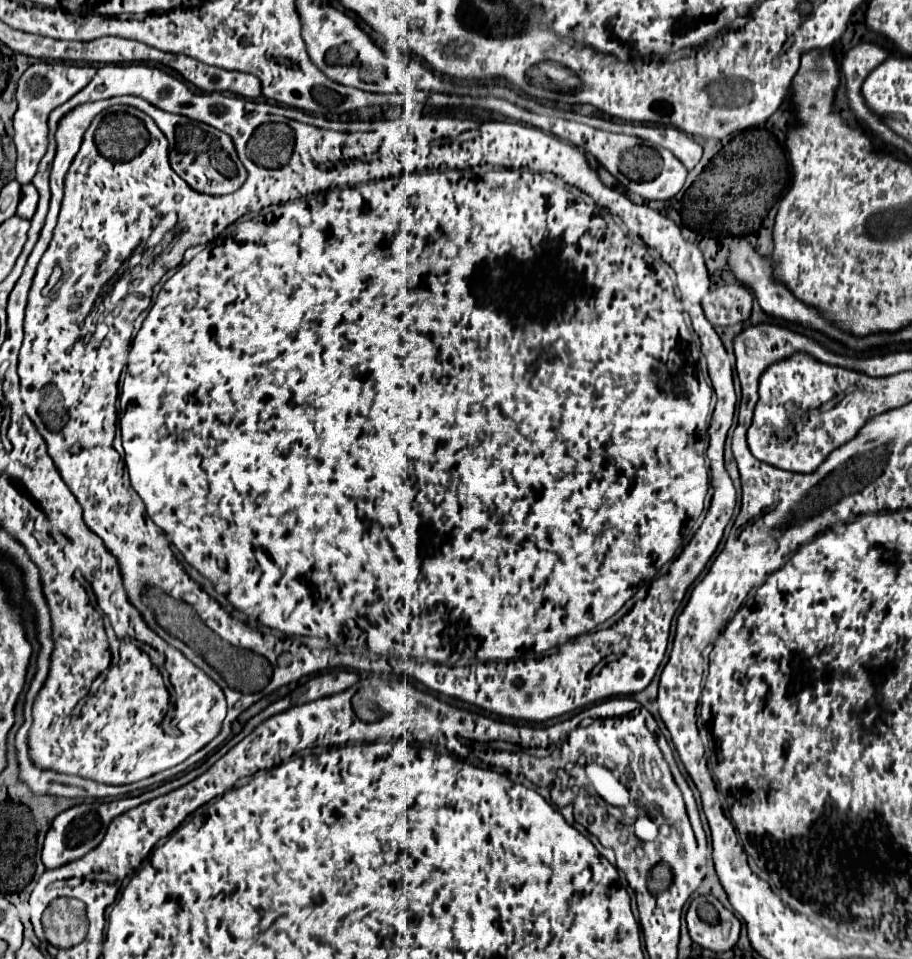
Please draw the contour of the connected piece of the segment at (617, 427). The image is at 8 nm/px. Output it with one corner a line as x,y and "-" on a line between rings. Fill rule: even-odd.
210,93
210,95
194,95
194,97
192,97
192,99
188,99
188,101
186,101
186,103
184,103
184,109
196,109
196,121
202,121
202,123
206,123
206,125
212,125
212,127
216,127
216,129
220,129
220,131
224,131
224,133
228,133
228,135
230,135
230,137
232,137
232,141
234,141
234,145
236,145
236,151
238,151
238,157
239,157
239,159
240,159
240,161
241,161
241,162
242,162
242,165
244,165
244,167
246,167
246,171
247,171
247,174
248,174
248,175
247,175
247,179
246,179
246,183
244,183
244,185
242,185
242,187
240,187
240,191
234,191
234,193
232,193
232,195
224,195
224,197
212,197
212,195
210,195
210,197
208,197
208,195
200,195
200,193
198,193
198,191
190,191
190,187
188,187
188,183
184,183
184,181
182,181
182,179
180,179
180,177
178,177
178,175
176,175
176,173
174,173
174,171
172,171
172,167
170,167
170,165
168,165
168,147
166,147
166,139
150,139
150,141
148,141
148,145
146,145
146,149
144,149
144,151
142,151
142,153
140,153
140,155
138,155
138,157
134,157
134,159
132,159
132,161
128,161
128,163
108,163
108,159
104,159
104,157
102,157
102,155
100,155
100,153
98,153
98,151
96,151
96,147
80,147
80,151
78,151
78,155
76,155
76,159
74,159
74,161
72,161
72,165
70,165
70,171
68,171
68,175
66,175
66,181
64,181
64,201
62,201
62,209
60,209
60,217
58,217
58,225
56,225
56,229
54,229
54,237
52,237
52,241
50,241
50,247
48,247
48,249
46,249
46,253
44,253
44,257
42,257
42,261
40,261
40,265
38,265
38,271
36,271
36,277
34,277
34,285
32,285
32,291
30,291
30,297
28,297
28,305
26,305
26,321
24,321
24,343
22,343
22,349
20,349
20,351
19,351
19,356
18,356
18,375
19,375
19,378
20,378
20,391
22,391
22,399
24,399
24,405
26,405
26,413
28,413
28,417
30,417
30,419
32,419
32,423
40,423
40,413
42,413
42,411
50,411
50,401
52,401
52,399
62,399
62,405
64,405
64,411
66,411
66,413
68,413
68,403
88,403
88,399
84,399
84,397
88,397
88,393
86,393
86,391
96,391
96,397
108,397
108,405
114,405
114,403
116,403
116,402
117,402
117,400
118,400
118,395
120,395
120,393
121,393
121,389
122,389
122,395
120,395
120,417
118,417
118,412
117,412
117,409
116,409
116,422
117,422
117,420
118,420
118,419
120,419
120,433
122,433
122,447
124,447
124,453
126,453
126,457
124,457
124,459
126,459
126,467
128,467
128,471
130,471
130,483
132,483
132,487
134,487
134,491
132,491
132,487
130,487
130,485
128,485
128,477
126,477
126,473
124,473
124,475
112,475
112,477
110,477
110,517
112,517
112,519
110,519
110,523
108,523
108,521
100,521
100,523
102,523
102,525
98,525
98,529
106,529
106,527
108,527
108,531
94,531
94,533
96,533
96,535
98,535
98,537
100,537
100,539
102,539
102,541
104,541
104,545
106,545
106,547
108,547
108,549
110,549
110,553
112,553
112,555
114,555
114,557
116,557
116,561
118,561
118,565
120,565
120,575
122,575
122,583
124,583
124,587
126,587
126,591
128,591
128,599
130,599
130,603
132,603
132,605
134,605
134,607
136,607
136,609
140,609
140,613
142,613
142,617
144,617
144,619
146,619
146,623
148,623
148,627
150,627
150,629
152,629
152,631
156,631
156,633
158,633
158,635
160,635
160,637
162,637
162,639
164,639
164,641
168,641
168,643
170,643
170,645
172,645
172,647
176,647
176,649
180,649
180,651
182,651
182,653
184,653
184,655
186,655
186,657
188,657
188,659
190,659
190,661
192,661
192,663
194,663
194,665
196,665
196,667
200,667
200,669
202,669
202,671
204,671
204,673
206,673
206,675
208,675
208,677
210,677
210,679
214,679
214,681
216,681
216,683
218,683
218,685
220,685
220,687
222,687
222,691
224,691
224,695
226,695
226,701
228,701
228,715
226,715
226,719
224,719
224,723
222,723
222,731
226,731
226,733
230,733
230,723
232,723
232,721
234,721
234,719
236,719
236,717
238,717
238,715
240,715
240,713
242,713
242,711
244,711
244,709
248,709
248,707
250,707
250,705
252,705
252,703
256,703
256,701
258,701
258,699
262,699
262,693
254,693
254,695
244,695
244,693
240,693
240,691
234,691
234,689
230,689
230,687
228,687
228,685
226,685
226,681
224,681
224,679
220,679
220,675
218,675
218,673
216,673
216,671
214,671
214,669
212,669
212,667
208,667
208,663
204,663
204,659
200,659
200,655
196,655
196,653
194,653
194,651
193,651
193,650
192,650
192,649
191,649
191,648
189,648
189,646
187,646
187,645
184,645
184,643
182,643
182,641
180,641
180,640
179,640
179,639
177,639
177,638
176,638
176,637
174,637
174,636
172,636
172,635
168,635
168,633
166,633
166,631
164,631
164,629
162,629
162,627
160,627
160,625
158,625
158,623
156,623
156,619
154,619
154,613
152,613
152,609
148,609
148,607
146,607
146,605
144,605
144,603
142,603
142,598
141,598
141,597
142,597
142,594
143,594
143,592
144,592
144,590
145,590
145,589
146,589
146,588
147,588
147,587
162,587
162,589
164,589
164,593
168,593
168,595
169,595
169,596
172,596
172,597
174,597
174,598
175,598
175,599
179,599
179,598
180,598
180,595
184,595
184,597
186,597
186,593
194,593
194,595
196,595
196,599
198,599
198,601
196,601
196,603
194,603
194,605
193,605
193,607
194,607
194,609
195,609
195,610
196,610
196,612
197,612
197,613
200,613
200,617
202,617
202,619
212,619
212,631
214,631
214,633
218,633
218,635
220,635
220,637
222,637
222,639
224,639
224,641
228,641
228,643
232,643
232,645
236,645
236,647
244,647
244,649
252,649
252,651
256,651
256,653
260,653
260,655
266,655
266,657
268,657
268,659
270,659
270,663
272,663
272,665
274,665
274,667
276,667
276,663
278,663
278,657
280,657
280,653
282,653
282,651
290,651
290,655
292,655
292,659
290,659
290,665
288,665
288,667
302,667
302,677
306,677
306,675
312,675
312,673
316,673
316,671
324,671
324,669
328,669
328,667
340,667
340,665
342,665
342,667
352,667
352,669
356,669
356,671
370,671
370,673
380,673
380,675
382,675
382,673
386,673
386,675
392,675
392,673
394,673
394,675
406,675
406,677
414,677
414,679
418,679
418,681
420,681
420,683
424,683
424,685
426,685
426,687
428,687
428,689
432,689
432,691
438,691
438,693
442,693
442,695
446,695
446,697
452,697
452,699
460,699
460,701
464,701
464,703
470,703
470,705
476,705
476,707
480,707
480,709
484,709
484,711
488,711
488,713
494,713
494,715
498,715
498,717
506,717
506,719
516,719
516,721
532,721
532,723
540,723
540,721
546,721
546,719
554,719
554,717
560,717
560,715
564,715
564,713
570,713
570,711
574,711
574,709
580,709
580,707
586,707
586,705
592,705
592,703
598,703
598,701
602,701
602,699
610,699
610,697
618,697
618,695
632,695
632,693
638,693
638,691
642,691
642,689
646,689
646,687
648,687
648,685
650,685
650,681
652,681
652,677
654,677
654,675
656,675
656,669
658,669
658,667
660,667
660,663
662,663
662,659
664,659
664,653
666,653
666,645
668,645
668,633
670,633
670,621
672,621
672,617
674,617
674,613
676,613
676,609
678,609
678,605
680,605
680,603
682,603
682,599
684,599
684,595
686,595
686,591
688,591
688,587
690,587
690,585
692,585
692,583
694,583
694,579
696,579
696,577
698,577
698,575
700,575
700,573
702,573
702,569
704,569
704,567
706,567
706,563
708,563
708,561
710,561
710,557
712,557
712,555
714,555
714,551
716,551
716,547
718,547
718,543
720,543
720,539
722,539
722,535
724,535
724,527
726,527
726,525
728,525
728,521
730,521
730,517
732,517
732,513
734,513
734,507
736,507
736,489
734,489
734,485
732,485
732,479
730,479
730,475
728,475
728,473
726,473
726,469
724,469
724,443
726,443
726,435
728,435
728,429
730,429
730,425
732,425
732,417
734,417
734,407
736,407
736,393
734,393
734,383
732,383
732,365
730,365
730,359
728,359
728,353
726,353
726,349
724,349
724,345
722,345
722,341
720,341
720,337
718,337
718,333
716,333
716,331
714,331
714,327
712,327
712,325
710,325
710,323
708,323
708,321
706,321
706,319
704,319
704,311
702,311
702,307
700,307
700,303
702,303
702,297
704,297
704,295
706,295
706,293
708,293
708,289
710,289
710,279
708,279
708,269
706,269
706,263
704,263
704,257
702,257
702,253
700,253
700,249
698,249
698,247
696,247
696,245
694,245
694,243
690,243
690,241
686,241
686,239
684,239
684,237
682,237
682,233
680,233
680,229
678,229
678,225
676,225
676,223
674,223
674,221
670,221
670,218
668,218
668,217
666,217
666,215
665,215
665,216
664,216
664,214
663,214
663,213
660,213
660,212
657,212
657,211
655,211
655,210
653,210
653,209
651,209
651,208
650,208
650,207
648,207
648,205
646,205
646,204
639,204
639,205
638,205
638,204
635,204
635,203
630,203
630,201
628,201
628,199
626,199
626,197
624,197
624,195
622,195
622,193
618,193
618,191
614,191
614,189
610,189
610,187
606,187
606,185
604,185
604,183
602,183
602,181
600,181
600,177
598,177
598,173
596,173
596,171
594,171
594,169
592,169
592,167
590,167
590,163
588,163
588,161
586,161
586,157
584,157
584,153
582,153
582,151
580,151
580,149
578,149
578,147
574,147
574,145
570,145
570,143
566,143
566,141
562,141
562,139
558,139
558,137
554,137
554,135
550,135
550,133
544,133
544,131
540,131
540,129
536,129
536,127
526,127
526,125
520,125
520,123
508,123
508,121
490,121
490,123
476,123
476,121
466,121
466,119
448,119
448,117
410,117
410,119
392,119
392,120
386,120
386,119
384,119
384,118
382,118
382,119
374,119
374,120
375,120
375,122
374,122
374,123
376,123
376,128
374,128
374,131
360,131
360,132
359,132
359,131
346,131
346,132
345,132
345,131
335,131
335,130
328,130
328,129
320,129
320,127
312,127
312,125
306,125
306,123
303,123
303,122
299,122
299,121
296,121
296,120
290,120
290,119
289,119
289,120
288,120
288,121
287,121
287,124
288,124
288,125
289,125
289,126
290,126
290,127
292,127
292,129
293,129
293,131
294,131
294,135
295,135
295,144
294,144
294,146
295,146
295,147
294,147
294,151
293,151
293,153
292,153
292,156
291,156
291,158
290,158
290,163
288,163
288,167
284,167
284,171
264,171
264,169
262,169
262,167
260,167
260,166
258,166
258,165
254,165
254,163
252,163
252,161
250,161
250,159
249,159
249,158
248,158
248,157
247,157
247,154
246,154
246,151
244,151
244,147
246,147
246,146
247,146
247,142
248,142
248,139
250,139
250,135
252,135
252,131
254,131
254,129
256,129
256,127
258,127
258,125
260,125
260,123
268,123
268,119
270,119
270,115
272,115
272,113
270,113
270,111
268,111
268,109
270,109
270,103
256,103
256,101
250,101
250,99
244,99
244,97
234,97
234,95
232,95
232,97
230,97
230,95
224,95
224,93
-
170,211
176,211
176,213
178,213
178,225
180,225
180,227
182,227
182,235
184,235
184,237
182,237
182,239
180,239
180,241
178,241
178,259
176,259
176,261
178,261
178,263
180,263
180,261
182,261
182,253
184,253
184,251
186,251
186,249
188,249
188,247
191,247
191,248
189,248
189,249
192,249
192,251
194,251
194,259
192,259
192,261
190,261
190,263
186,263
186,265
182,265
182,267
180,267
180,269
178,269
178,271
177,271
177,268
174,268
174,269
171,269
171,270
169,270
169,271
168,271
168,272
167,272
167,273
166,273
166,274
165,274
165,275
164,275
164,276
163,276
163,277
162,277
162,279
161,279
161,280
160,280
160,282
159,282
159,283
158,283
158,284
156,284
156,285
155,285
155,286
154,286
154,287
153,287
153,294
152,294
152,301
154,301
154,305
152,305
152,309
150,309
150,308
148,308
148,309
147,309
147,310
146,310
146,311
144,311
144,312
142,312
142,313
141,313
141,314
140,314
140,315
139,315
139,316
138,316
138,318
137,318
137,319
136,319
136,320
135,320
135,321
134,321
134,323
133,323
133,325
135,325
135,326
134,326
134,330
133,330
133,334
132,334
132,336
133,336
133,338
134,338
134,341
132,341
132,349
130,349
130,357
128,357
128,373
127,373
127,369
126,369
126,368
124,368
124,359
126,359
126,353
128,353
128,343
130,343
130,331
126,331
126,329
122,329
122,331
120,331
120,329
114,329
114,327
116,327
116,325
112,325
112,331
110,331
110,335
108,335
108,337
106,337
106,339
104,339
104,341
96,341
96,339
94,339
94,337
92,337
92,335
88,335
88,337
86,337
86,335
82,335
82,333
78,333
78,330
80,330
80,326
81,326
81,324
82,324
82,323
84,323
84,320
85,320
85,319
86,319
86,317
87,317
87,316
88,316
88,315
89,315
89,313
90,313
90,312
91,312
91,311
92,311
92,309
93,309
93,307
94,307
94,304
95,304
95,301
96,301
96,298
98,298
98,296
99,296
99,295
100,295
100,293
101,293
101,290
100,290
100,277
112,277
112,275
116,275
116,271
118,271
118,269
120,269
120,263
124,263
124,261
126,261
126,259
128,259
128,255
132,255
132,251
134,251
134,249
136,249
136,243
138,243
138,241
140,241
140,239
146,239
146,237
148,237
148,235
150,235
150,231
152,231
152,223
154,223
154,219
156,219
156,217
158,217
158,215
164,215
164,213
170,213
-
208,241
212,241
212,243
216,243
216,247
206,247
206,246
205,246
205,245
200,245
200,243
208,243
-
54,267
60,267
60,269
62,269
62,277
60,277
60,281
58,281
58,283
56,283
56,285
54,285
54,287
52,287
52,289
50,289
50,291
48,291
48,295
44,295
44,293
42,293
42,291
44,291
44,287
46,287
46,283
48,283
48,277
50,277
50,273
52,273
52,269
54,269
-
712,390
713,390
713,393
714,393
714,394
715,394
715,395
716,395
716,397
718,397
718,403
716,403
716,406
715,406
715,407
714,407
714,417
712,417
712,423
710,423
710,426
709,426
709,429
708,429
708,413
710,413
710,395
712,395
-
706,449
708,449
708,459
709,459
709,460
710,460
710,467
709,467
709,462
708,462
708,460
706,460
706,464
707,464
707,469
708,469
708,471
709,471
709,470
710,470
710,485
711,485
711,487
712,487
712,489
714,489
714,495
712,495
712,501
710,501
710,507
708,507
708,509
707,509
707,507
706,507
706,508
705,508
705,509
704,509
704,497
706,497
706,493
708,493
708,471
706,471
706,465
704,465
704,453
706,453
-
690,527
692,527
692,530
691,530
691,531
692,531
692,532
691,532
691,535
693,535
693,534
694,534
694,533
695,533
695,531
696,531
696,530
697,530
697,529
698,529
698,528
699,528
699,527
700,527
700,529
698,529
698,531
696,531
696,535
694,535
694,537
692,537
692,541
690,541
690,543
688,543
688,545
686,545
686,547
684,547
684,549
682,549
682,553
680,553
680,555
678,555
678,557
676,557
676,559
674,559
674,561
672,561
672,563
670,563
670,567
668,567
668,573
664,573
664,575
660,575
660,577
658,577
658,579
654,579
654,575
656,575
656,573
658,573
658,571
660,571
660,567
662,567
662,565
664,565
664,563
668,563
668,561
670,561
670,559
672,559
672,557
674,557
674,555
676,555
676,551
678,551
678,547
680,547
680,543
682,543
682,539
684,539
684,533
686,533
686,531
688,531
688,529
690,529
-
166,539
168,539
168,541
170,541
170,543
172,543
172,545
171,545
171,548
172,548
172,550
173,550
173,551
175,551
175,552
176,552
176,549
178,549
178,551
180,551
180,553
182,553
182,555
184,555
184,559
186,559
186,561
188,561
188,563
190,563
190,565
192,565
192,567
194,567
194,569
196,569
196,571
198,571
198,573
202,573
202,575
204,575
204,577
206,577
206,579
208,579
208,581
212,581
212,585
214,585
214,589
216,589
216,593
218,593
218,595
224,595
224,599
226,599
226,603
228,603
228,607
226,607
226,605
222,605
222,603
218,603
218,601
216,601
216,599
212,599
212,597
210,597
210,595
206,595
206,591
204,591
204,589
202,589
202,587
200,587
200,585
198,585
198,583
196,583
196,581
192,581
192,579
190,579
190,577
189,577
189,576
190,576
190,575
189,575
189,574
188,574
188,573
187,573
187,572
186,572
186,571
184,571
184,569
182,569
182,565
180,565
180,563
178,563
178,561
176,561
176,557
174,557
174,555
172,555
172,551
171,551
171,549
170,549
170,546
169,546
169,545
170,545
170,544
169,544
169,542
168,542
168,541
166,541
-
650,579
654,579
654,581
652,581
652,585
650,585
650,589
648,589
648,593
646,593
646,597
644,597
644,599
640,599
640,601
636,601
636,603
634,603
634,605
632,605
632,609
630,609
630,611
628,611
628,609
626,609
626,605
628,605
628,601
630,601
630,599
632,599
632,597
634,597
634,595
636,595
636,593
638,593
638,589
640,589
640,587
642,587
642,585
644,585
644,583
648,583
648,581
650,581
-
258,625
264,625
264,627
270,627
270,629
276,629
276,631
282,631
282,633
284,633
284,635
302,635
302,637
318,637
318,639
324,639
324,637
326,637
326,641
328,641
328,643
330,643
330,645
332,645
332,647
330,647
330,649
298,649
298,645
294,645
294,647
292,647
292,645
288,645
288,643
290,643
290,641
286,641
286,639
282,639
282,637
280,637
280,639
266,639
266,637
264,637
264,635
262,635
262,633
260,633
260,631
258,631

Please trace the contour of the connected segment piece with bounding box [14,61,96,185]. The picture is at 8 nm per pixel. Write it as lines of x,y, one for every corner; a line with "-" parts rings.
34,63
30,65
18,81
18,111
14,115
14,143
18,149
16,159
16,181
26,185
38,171
38,163
48,149
48,115
70,97
74,97
80,89
88,85
94,77
96,67
92,65
72,65
72,63

